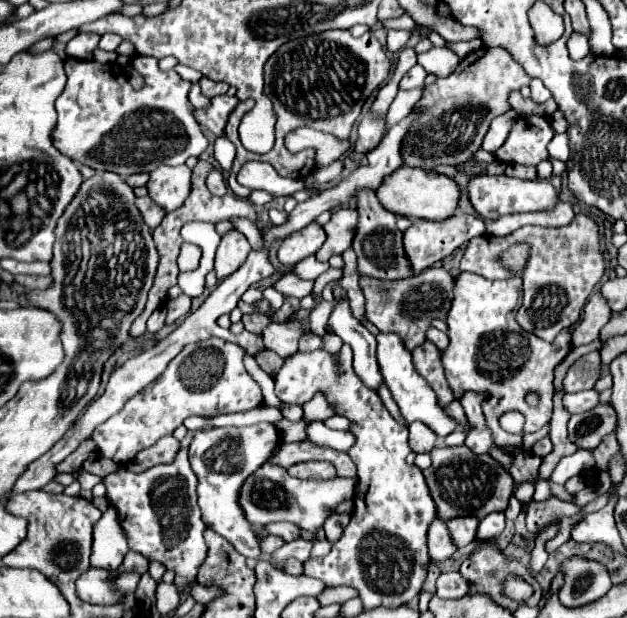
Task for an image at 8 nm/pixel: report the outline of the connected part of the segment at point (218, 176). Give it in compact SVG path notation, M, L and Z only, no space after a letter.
M214 168L214 170L210 172L210 176L208 176L208 180L206 180L206 186L208 186L210 192L216 194L216 196L224 196L224 194L228 192L228 186L226 186L226 180L224 180L224 176L222 176L222 170L218 170L218 168Z

